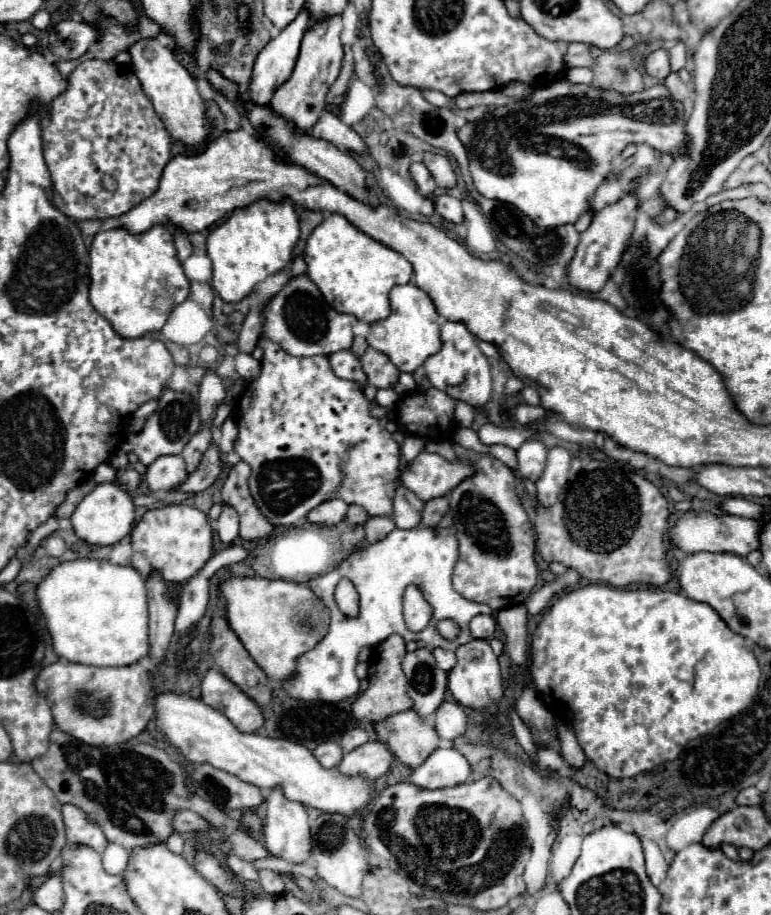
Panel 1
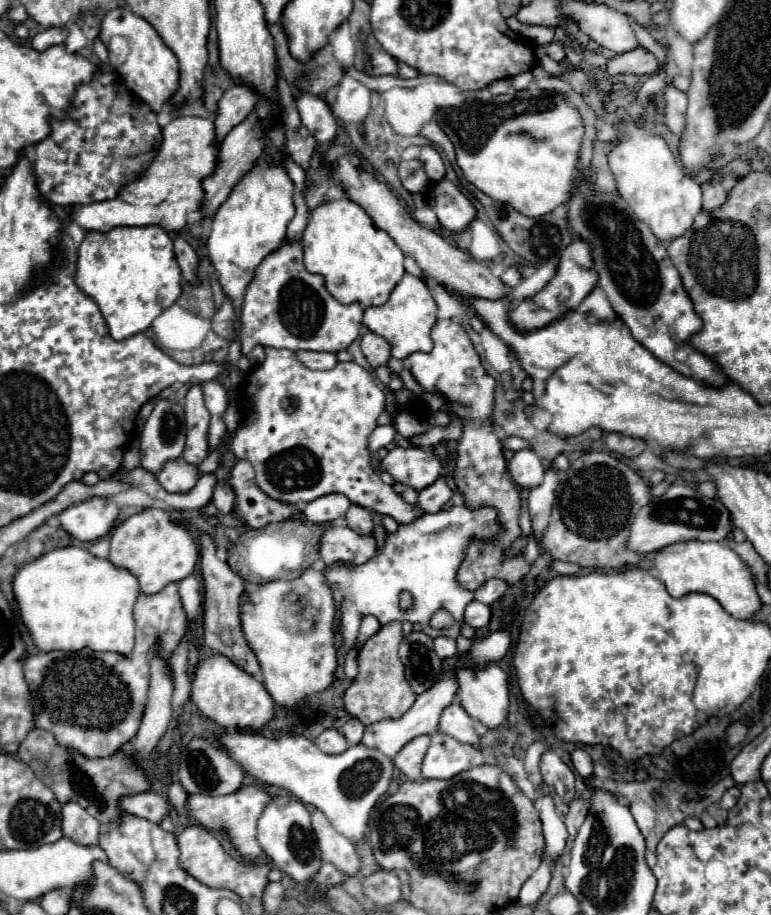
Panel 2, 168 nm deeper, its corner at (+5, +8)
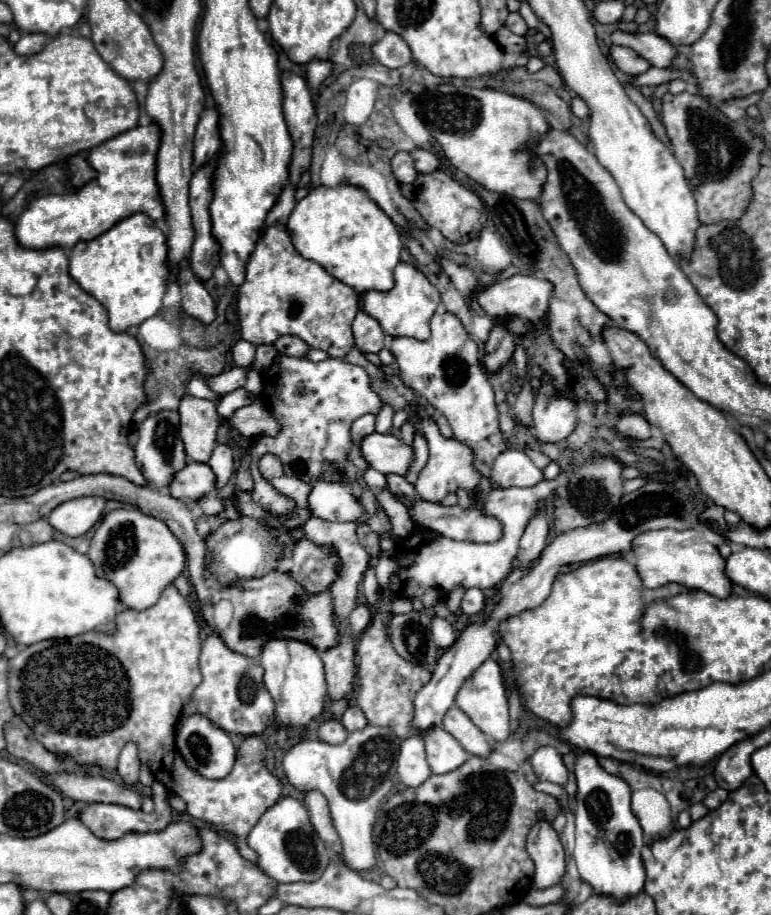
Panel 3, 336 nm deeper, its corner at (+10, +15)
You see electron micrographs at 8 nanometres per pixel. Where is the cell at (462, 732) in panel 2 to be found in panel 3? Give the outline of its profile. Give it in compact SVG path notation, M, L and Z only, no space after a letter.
M450 708L446 712L444 730L450 732L466 752L480 758L488 758L492 754L492 744L488 742L484 732L480 732L480 728L476 728L472 720L468 720L464 712L460 712L460 708Z

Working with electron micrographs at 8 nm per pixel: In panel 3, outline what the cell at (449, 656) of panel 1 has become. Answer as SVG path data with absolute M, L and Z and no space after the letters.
M436 616L432 622L432 638L438 648L444 648L444 650L450 648L456 642L456 634L454 634L452 624L448 620Z

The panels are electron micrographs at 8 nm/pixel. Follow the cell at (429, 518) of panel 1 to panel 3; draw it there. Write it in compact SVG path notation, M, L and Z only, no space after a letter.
M422 418L414 428L416 428L416 432L420 432L426 438L426 444L430 450L428 462L422 468L418 480L414 482L418 498L426 500L426 502L442 502L448 494L456 492L458 488L464 488L468 494L472 494L482 480L482 474L474 468L474 452L466 444L462 444L454 438L444 438L440 434L436 422L430 418Z

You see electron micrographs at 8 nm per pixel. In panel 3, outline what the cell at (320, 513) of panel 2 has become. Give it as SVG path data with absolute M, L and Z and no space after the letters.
M318 480L310 492L312 516L320 516L332 522L358 520L364 514L362 502L342 484Z

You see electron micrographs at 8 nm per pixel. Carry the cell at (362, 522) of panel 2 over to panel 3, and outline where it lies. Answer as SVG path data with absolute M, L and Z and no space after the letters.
M360 524L358 526L358 540L370 556L380 556L380 552L382 552L380 550L380 540L378 540L378 534L370 528L370 524Z

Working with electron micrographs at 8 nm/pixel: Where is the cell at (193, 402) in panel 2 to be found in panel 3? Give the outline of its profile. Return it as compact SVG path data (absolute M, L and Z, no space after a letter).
M184 396L178 414L180 414L180 438L186 446L188 458L194 462L208 462L220 426L216 404L194 396Z

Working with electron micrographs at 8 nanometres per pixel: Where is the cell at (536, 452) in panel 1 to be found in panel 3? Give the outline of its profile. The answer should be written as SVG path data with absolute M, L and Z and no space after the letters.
M510 448L504 450L492 466L490 486L492 488L510 488L510 486L534 486L542 480L542 470L532 464L526 452Z

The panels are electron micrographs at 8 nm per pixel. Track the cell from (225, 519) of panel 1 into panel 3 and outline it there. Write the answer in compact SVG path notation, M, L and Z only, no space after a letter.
M218 444L212 452L212 458L208 462L208 466L214 470L216 474L216 486L224 488L228 478L234 472L234 464L232 464L232 446L230 444Z

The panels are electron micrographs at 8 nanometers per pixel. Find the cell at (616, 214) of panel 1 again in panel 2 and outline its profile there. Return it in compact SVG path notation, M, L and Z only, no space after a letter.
M575 237L567 245L567 249L563 251L555 277L539 293L535 293L535 295L531 295L527 299L519 299L517 303L513 303L509 319L521 331L531 331L531 329L545 327L547 323L559 319L563 313L567 313L571 309L577 309L579 303L597 285L597 281L599 281L599 275L597 275L597 271L593 267L593 247L583 237Z

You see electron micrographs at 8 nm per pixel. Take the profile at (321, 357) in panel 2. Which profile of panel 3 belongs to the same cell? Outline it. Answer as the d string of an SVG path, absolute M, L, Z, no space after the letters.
M280 336L274 344L276 352L282 356L296 356L296 354L306 354L308 352L308 344L304 340L300 340L298 336Z

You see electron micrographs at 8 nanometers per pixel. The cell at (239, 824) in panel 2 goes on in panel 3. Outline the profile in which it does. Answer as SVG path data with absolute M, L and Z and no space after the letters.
M170 584L164 588L160 600L152 608L142 612L130 608L120 610L116 614L116 628L110 634L92 630L74 638L42 640L26 646L22 652L18 652L18 656L10 660L8 700L16 716L20 716L22 722L32 728L36 740L48 752L68 756L78 764L100 766L108 772L114 772L124 744L134 742L138 746L140 762L150 768L154 778L162 782L170 794L176 794L186 802L186 812L192 818L210 822L216 828L224 828L226 832L236 834L240 854L254 862L256 852L248 848L246 836L256 826L260 816L280 800L282 792L280 780L266 768L266 744L258 736L246 738L238 748L232 772L220 780L200 776L184 762L180 752L176 752L174 724L180 720L182 706L190 700L194 688L202 682L198 666L200 644L200 626L196 614L192 612L186 598L176 592L176 586Z

